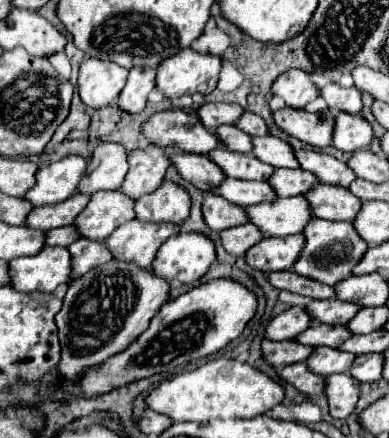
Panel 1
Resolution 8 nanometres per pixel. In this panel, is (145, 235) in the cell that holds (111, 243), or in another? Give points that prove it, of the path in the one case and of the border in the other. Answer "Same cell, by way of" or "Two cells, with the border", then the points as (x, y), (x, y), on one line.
Same cell, by way of (124, 234)

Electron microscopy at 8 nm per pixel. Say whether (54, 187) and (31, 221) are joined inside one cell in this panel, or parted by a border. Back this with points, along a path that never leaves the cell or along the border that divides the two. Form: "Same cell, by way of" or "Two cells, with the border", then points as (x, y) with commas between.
Two cells, with the border (33, 207), (54, 205), (66, 201), (68, 198), (70, 198), (70, 196), (73, 196), (75, 193), (77, 193)

